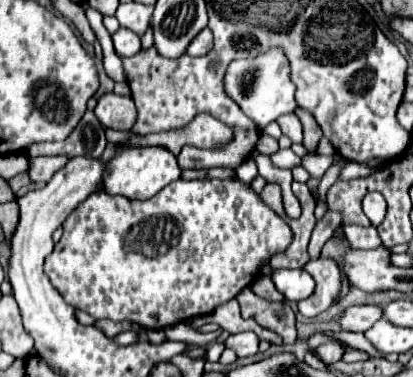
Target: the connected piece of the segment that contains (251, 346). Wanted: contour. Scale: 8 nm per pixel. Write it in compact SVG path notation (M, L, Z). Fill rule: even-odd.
M241 332L241 334L231 334L225 340L225 348L231 348L239 358L251 356L259 348L259 338L253 332Z

